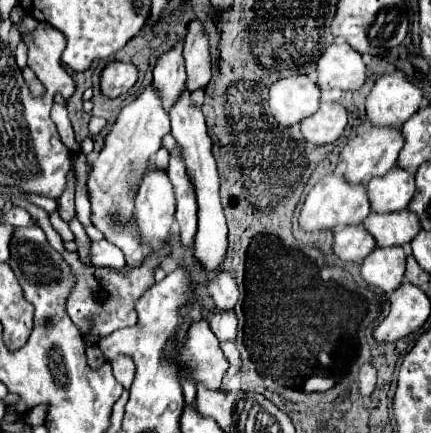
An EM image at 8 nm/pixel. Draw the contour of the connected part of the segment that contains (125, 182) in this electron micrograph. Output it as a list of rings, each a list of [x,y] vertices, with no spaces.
[[[150,83],[142,95],[126,105],[110,133],[104,137],[104,147],[98,159],[92,161],[92,173],[88,177],[88,191],[92,203],[92,225],[104,235],[106,241],[120,247],[126,255],[128,265],[140,265],[148,253],[148,245],[140,243],[140,231],[136,231],[136,223],[132,223],[134,211],[134,191],[142,181],[142,173],[146,171],[148,161],[156,155],[162,145],[162,137],[170,131],[168,113],[162,107],[162,99]]]

